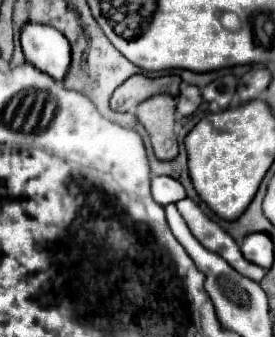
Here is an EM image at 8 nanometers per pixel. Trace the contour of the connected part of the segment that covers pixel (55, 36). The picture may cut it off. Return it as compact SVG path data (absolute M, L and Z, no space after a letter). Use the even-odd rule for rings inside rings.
M28 20L20 32L20 44L32 66L50 74L54 80L64 78L70 66L70 44L60 30Z

